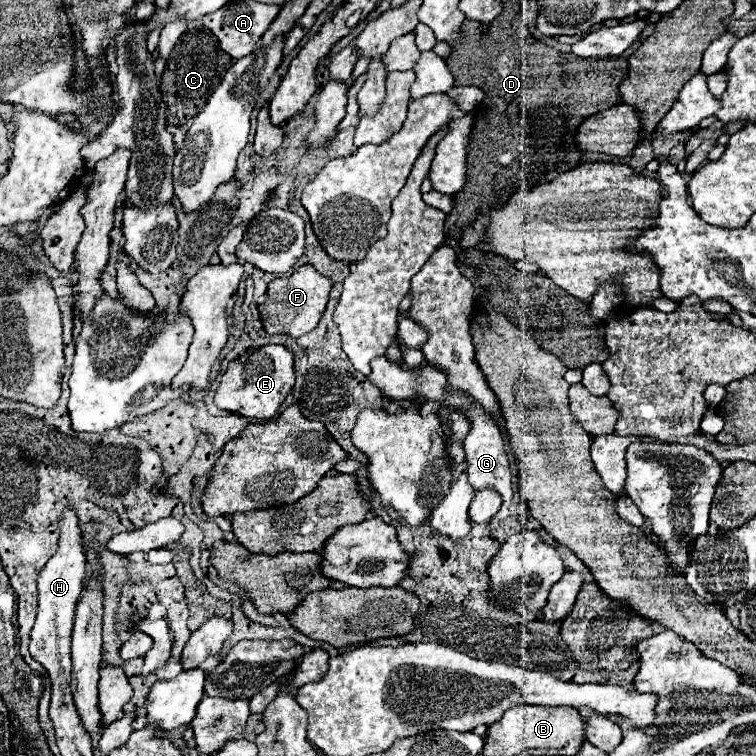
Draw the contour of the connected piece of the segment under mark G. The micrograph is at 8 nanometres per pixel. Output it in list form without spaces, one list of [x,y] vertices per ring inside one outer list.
[[[472,417],[470,421],[470,431],[462,443],[464,453],[466,453],[466,475],[468,475],[468,483],[476,489],[494,489],[496,493],[500,493],[502,497],[502,507],[496,513],[496,517],[490,521],[490,529],[496,531],[504,519],[510,517],[510,503],[512,503],[512,469],[510,469],[510,459],[506,453],[506,445],[504,445],[504,437],[500,435],[500,429],[496,429],[496,423],[492,423],[492,419],[486,417]]]

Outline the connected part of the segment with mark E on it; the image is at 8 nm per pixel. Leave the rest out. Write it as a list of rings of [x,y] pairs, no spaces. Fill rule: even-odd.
[[[264,345],[252,351],[246,351],[242,357],[230,361],[228,371],[222,375],[214,401],[218,409],[248,417],[248,419],[270,419],[276,415],[278,407],[286,399],[294,385],[294,367],[292,353],[282,345]]]

